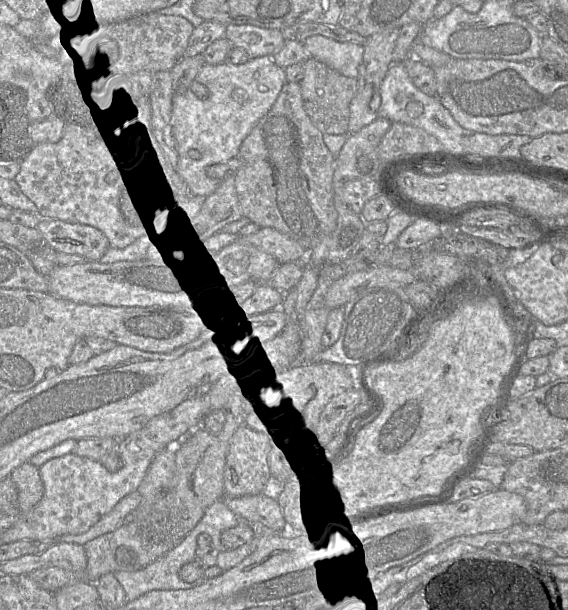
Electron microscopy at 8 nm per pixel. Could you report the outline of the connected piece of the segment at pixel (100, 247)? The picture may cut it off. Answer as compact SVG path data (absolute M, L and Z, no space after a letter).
M40 218L37 229L57 253L81 255L90 262L99 261L110 247L106 235L90 225Z

